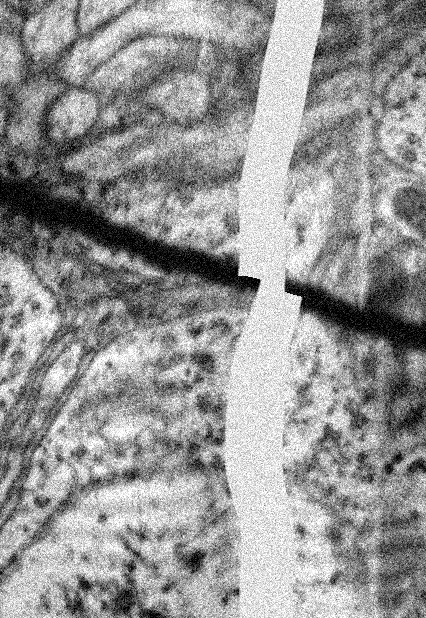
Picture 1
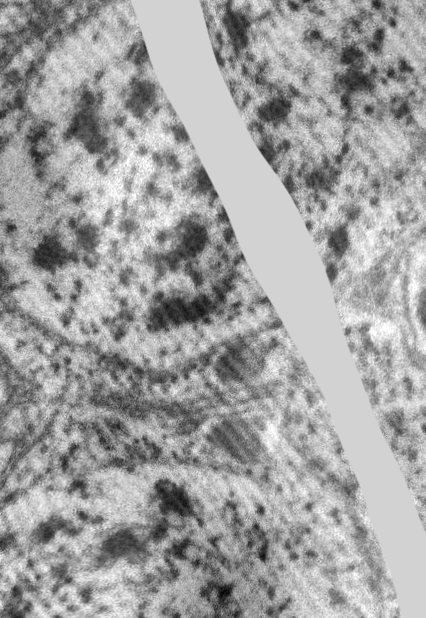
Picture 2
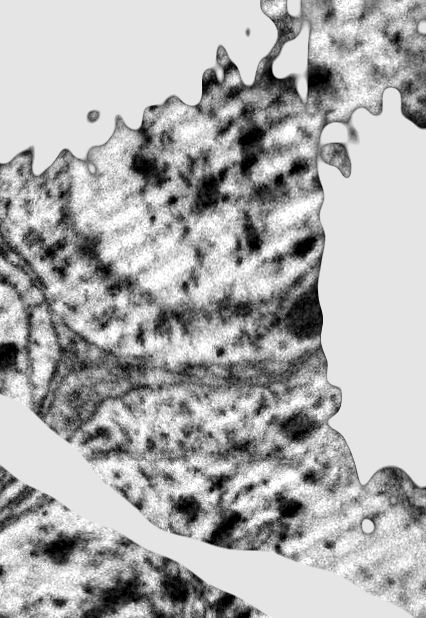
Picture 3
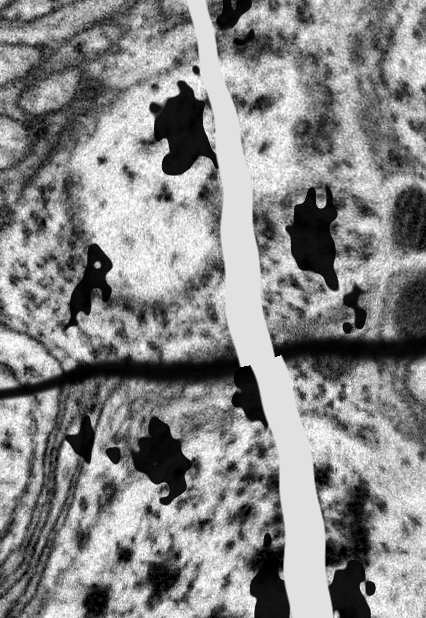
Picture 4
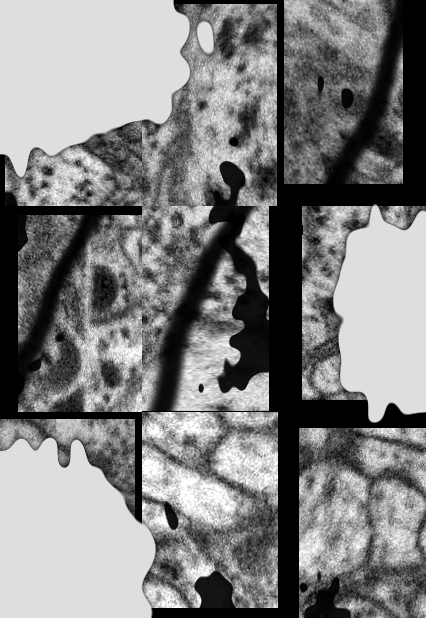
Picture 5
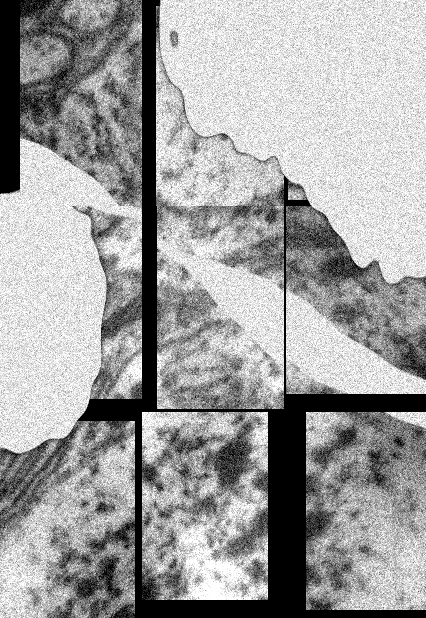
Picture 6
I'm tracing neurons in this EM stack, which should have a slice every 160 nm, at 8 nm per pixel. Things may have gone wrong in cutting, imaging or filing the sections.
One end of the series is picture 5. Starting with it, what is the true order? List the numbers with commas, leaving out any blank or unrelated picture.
5, 1, 4, 6, 3, 2

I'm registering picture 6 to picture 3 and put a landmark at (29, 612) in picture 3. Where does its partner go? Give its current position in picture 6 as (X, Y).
(74, 565)

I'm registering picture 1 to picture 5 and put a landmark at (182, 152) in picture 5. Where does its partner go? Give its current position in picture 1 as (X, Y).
(359, 533)

